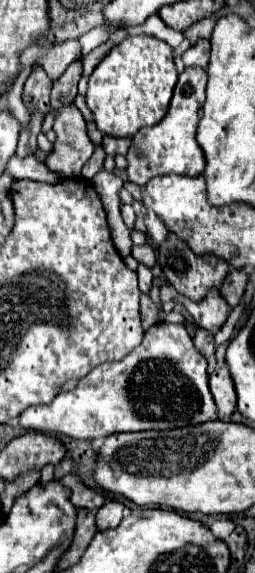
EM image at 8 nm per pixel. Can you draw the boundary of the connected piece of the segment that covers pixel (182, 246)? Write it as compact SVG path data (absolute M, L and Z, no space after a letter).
M168 233L166 241L162 245L158 245L158 263L162 267L162 271L166 273L166 279L172 283L172 287L186 295L188 299L192 301L200 301L202 297L206 297L206 293L212 289L212 287L220 287L224 277L228 275L230 271L230 265L228 261L216 257L216 255L196 255L176 233Z

